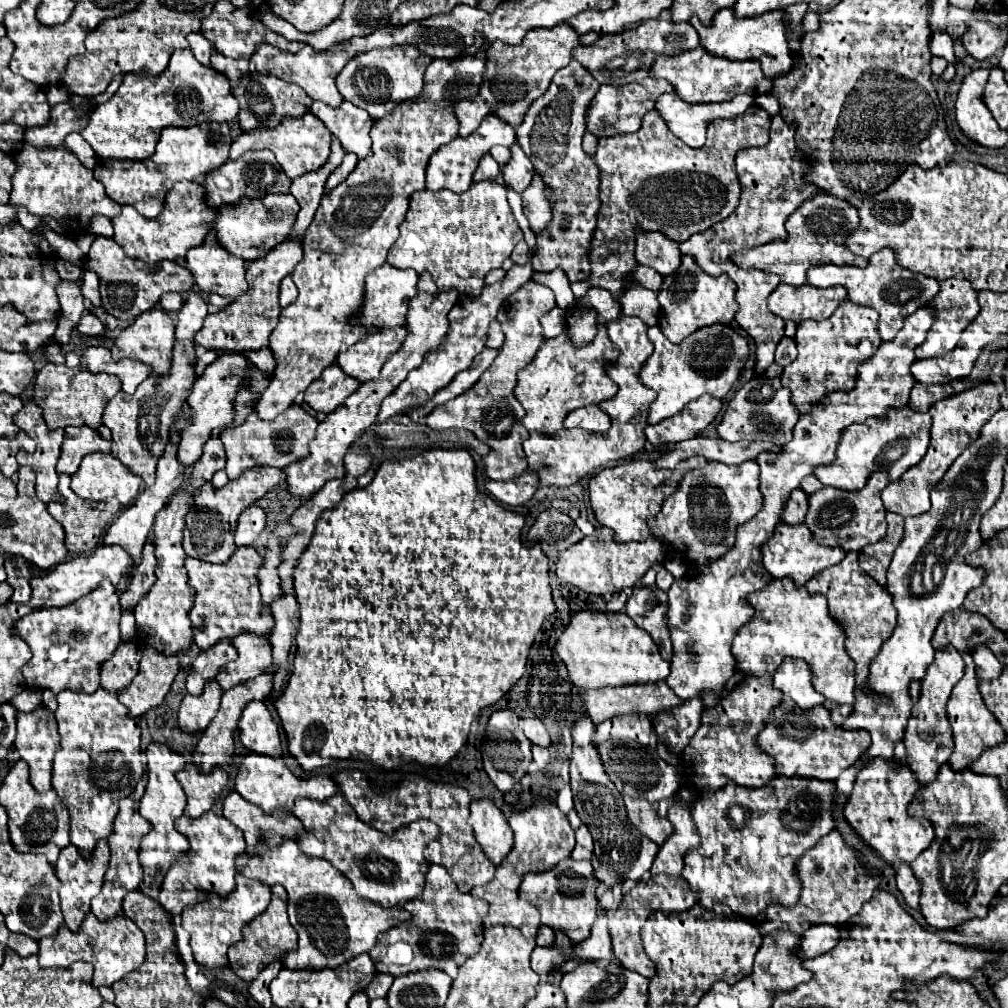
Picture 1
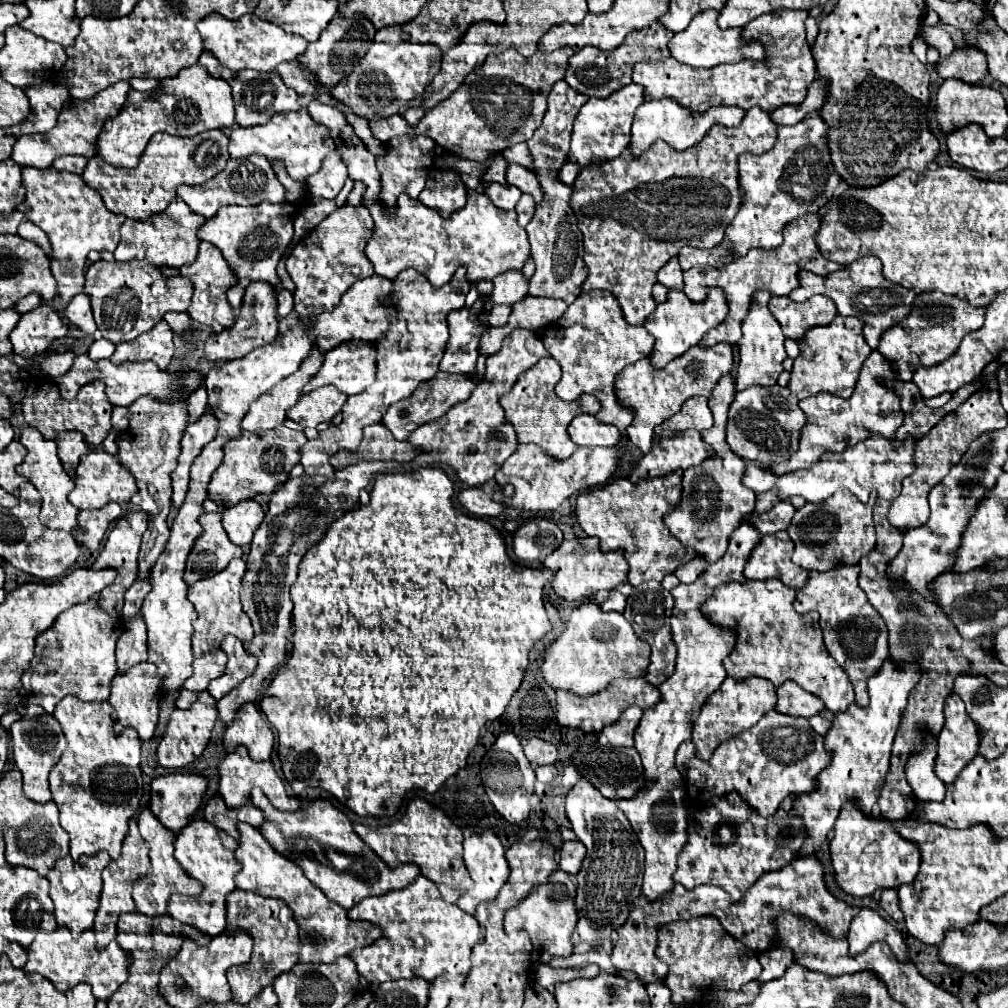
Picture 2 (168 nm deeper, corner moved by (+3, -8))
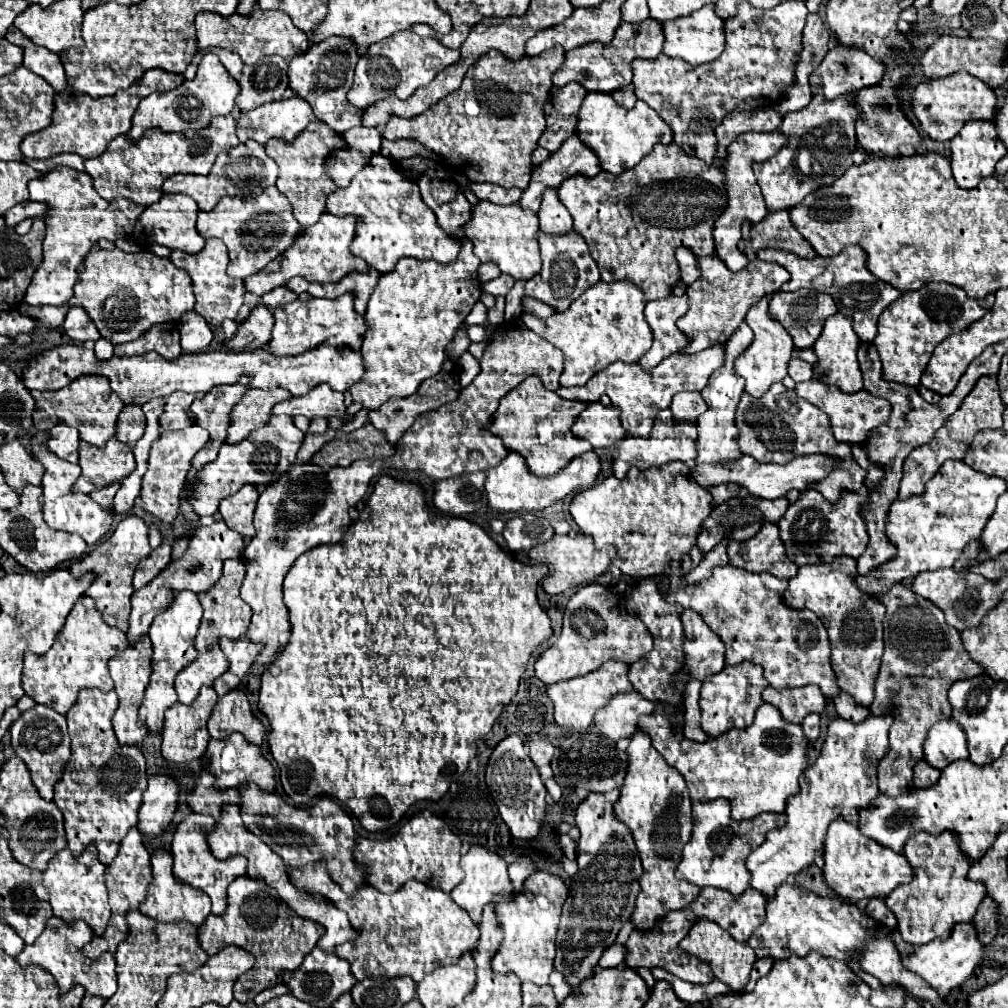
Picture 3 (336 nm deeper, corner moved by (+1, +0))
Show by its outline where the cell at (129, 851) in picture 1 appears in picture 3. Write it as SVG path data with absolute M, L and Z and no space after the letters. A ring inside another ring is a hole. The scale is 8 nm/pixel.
M136 827L131 828L127 835L121 841L121 855L117 855L113 859L111 865L107 865L107 873L105 873L105 881L107 881L107 891L109 891L109 903L111 903L111 923L107 927L107 931L93 939L87 949L85 949L85 955L89 959L97 959L101 953L105 951L111 951L115 953L117 945L127 937L127 921L125 921L125 915L129 909L137 909L145 895L147 895L147 887L151 883L153 875L151 875L151 859L149 859L149 853L143 845L143 839L141 839L141 833Z

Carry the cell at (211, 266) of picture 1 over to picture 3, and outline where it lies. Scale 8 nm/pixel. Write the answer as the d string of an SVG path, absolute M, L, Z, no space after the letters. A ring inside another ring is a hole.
M207 239L205 247L195 255L189 255L189 253L183 253L183 251L171 251L169 259L175 267L181 267L189 273L189 277L193 281L193 293L195 293L195 299L197 299L195 311L211 327L221 327L223 319L235 319L235 315L237 315L237 311L243 303L245 287L243 287L243 281L231 279L227 275L229 255L227 255L227 247L223 245L221 239Z

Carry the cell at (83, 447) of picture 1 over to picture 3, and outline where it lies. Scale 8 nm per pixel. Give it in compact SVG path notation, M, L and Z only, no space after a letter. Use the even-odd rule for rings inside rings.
M57 423L49 433L47 433L47 449L55 453L57 457L65 461L77 463L77 449L79 449L79 433L63 423Z

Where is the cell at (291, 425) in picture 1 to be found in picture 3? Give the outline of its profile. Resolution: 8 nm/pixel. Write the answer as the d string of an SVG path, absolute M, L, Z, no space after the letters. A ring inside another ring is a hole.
M273 415L269 419L269 425L251 433L247 439L243 439L237 445L223 445L217 459L209 465L205 465L197 477L195 483L191 485L191 493L187 495L187 501L191 503L193 511L203 517L203 515L215 515L219 501L225 495L235 493L241 485L251 483L255 487L267 487L269 483L273 483L275 479L279 479L279 475L287 473L293 463L295 463L295 455L301 447L303 441L303 431L299 431L293 425L293 419L287 415Z

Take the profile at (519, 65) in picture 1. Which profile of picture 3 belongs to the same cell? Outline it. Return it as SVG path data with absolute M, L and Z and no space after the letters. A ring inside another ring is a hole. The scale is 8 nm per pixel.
M553 47L551 51L543 51L543 55L523 57L519 61L507 61L499 51L489 51L467 71L459 91L441 99L439 103L435 103L417 117L411 119L391 117L391 121L381 129L381 133L387 141L399 141L399 139L419 141L427 151L441 157L453 171L467 175L469 181L527 189L533 167L531 155L537 149L541 133L545 131L543 105L549 99L551 75L561 67L563 59L565 59L563 47Z

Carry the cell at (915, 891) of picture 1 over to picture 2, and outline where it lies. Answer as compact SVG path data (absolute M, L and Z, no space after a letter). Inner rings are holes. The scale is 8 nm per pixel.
M883 889L881 893L881 907L895 919L895 921L903 921L905 915L901 915L901 909L897 905L897 889Z

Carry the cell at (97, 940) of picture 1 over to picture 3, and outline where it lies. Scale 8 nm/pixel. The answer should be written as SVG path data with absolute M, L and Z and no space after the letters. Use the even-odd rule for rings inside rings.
M51 917L47 921L45 931L39 935L39 939L35 943L31 943L31 945L25 945L23 951L15 959L21 965L39 965L45 971L49 971L55 977L61 995L67 993L73 985L81 985L81 987L85 987L87 993L101 995L101 997L109 999L117 991L117 975L115 975L115 959L113 959L113 955L111 953L103 953L99 961L87 961L83 957L81 949L75 947L75 943L63 939L61 935L63 933L59 933L59 919Z

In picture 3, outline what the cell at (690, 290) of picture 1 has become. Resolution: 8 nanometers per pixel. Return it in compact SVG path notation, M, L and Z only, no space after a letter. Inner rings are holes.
M687 295L683 297L665 297L661 301L649 301L645 307L645 319L653 331L653 345L651 349L639 359L639 365L643 369L651 369L657 363L661 363L665 357L681 351L687 347L689 339L675 327L675 321L687 313L689 303Z

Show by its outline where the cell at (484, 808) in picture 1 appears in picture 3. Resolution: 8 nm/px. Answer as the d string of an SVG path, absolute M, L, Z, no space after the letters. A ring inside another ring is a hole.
M471 845L467 849L467 853L461 857L461 869L465 871L465 879L451 891L451 897L459 907L463 907L471 915L475 925L481 925L483 907L487 903L491 903L495 895L511 895L513 893L513 885L511 885L509 873L507 873L507 863L503 861L501 855L487 849L485 845Z

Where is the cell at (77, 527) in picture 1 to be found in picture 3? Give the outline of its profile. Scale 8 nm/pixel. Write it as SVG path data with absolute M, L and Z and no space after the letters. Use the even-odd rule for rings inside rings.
M111 483L111 487L103 487L103 489L93 491L93 493L89 493L89 495L91 495L91 499L97 501L101 507L105 507L107 511L113 511L113 497L115 497L117 489L119 489L119 483Z

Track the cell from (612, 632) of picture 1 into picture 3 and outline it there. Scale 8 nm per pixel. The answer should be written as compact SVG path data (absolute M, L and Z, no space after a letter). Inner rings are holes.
M589 583L585 587L581 587L577 593L571 595L565 611L563 611L563 631L559 641L549 647L537 661L535 661L535 677L541 679L545 685L551 683L559 683L559 681L567 681L579 675L587 675L595 669L599 669L605 661L623 661L623 663L633 663L637 659L641 659L643 655L647 655L653 649L653 639L651 633L647 631L647 627L641 623L641 619L635 619L633 615L629 615L629 611L625 609L625 599L621 595L615 595L613 591L609 591L607 587L599 585L599 583Z

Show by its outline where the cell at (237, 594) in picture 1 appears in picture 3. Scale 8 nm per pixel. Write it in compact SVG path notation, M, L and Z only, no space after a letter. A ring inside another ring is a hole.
M229 559L225 563L225 569L223 569L223 575L221 579L217 581L217 585L199 595L199 601L203 605L203 619L201 619L201 627L199 627L199 633L195 637L195 647L199 653L203 651L209 651L213 645L217 645L217 641L221 637L229 637L229 639L237 639L241 635L247 633L247 627L251 623L251 607L247 603L243 603L243 599L239 597L239 587L243 583L243 577L245 577L245 569L241 565L241 561L237 559Z

